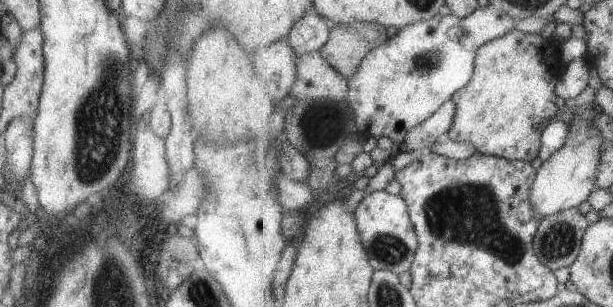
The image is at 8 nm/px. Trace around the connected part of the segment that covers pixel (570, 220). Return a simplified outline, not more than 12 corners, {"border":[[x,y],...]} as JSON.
{"border":[[580,207],[541,220],[534,243],[554,271],[581,254],[592,222]]}

